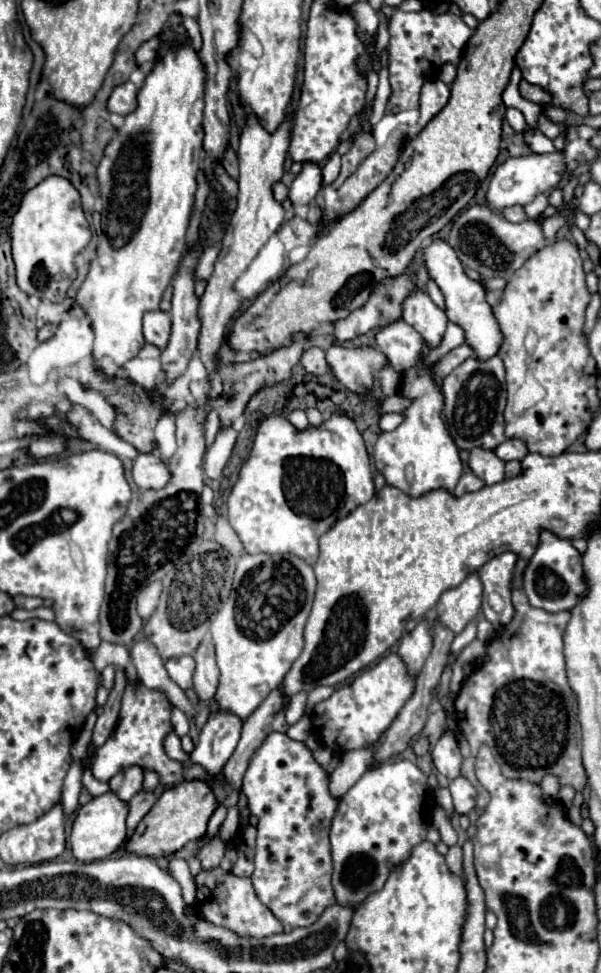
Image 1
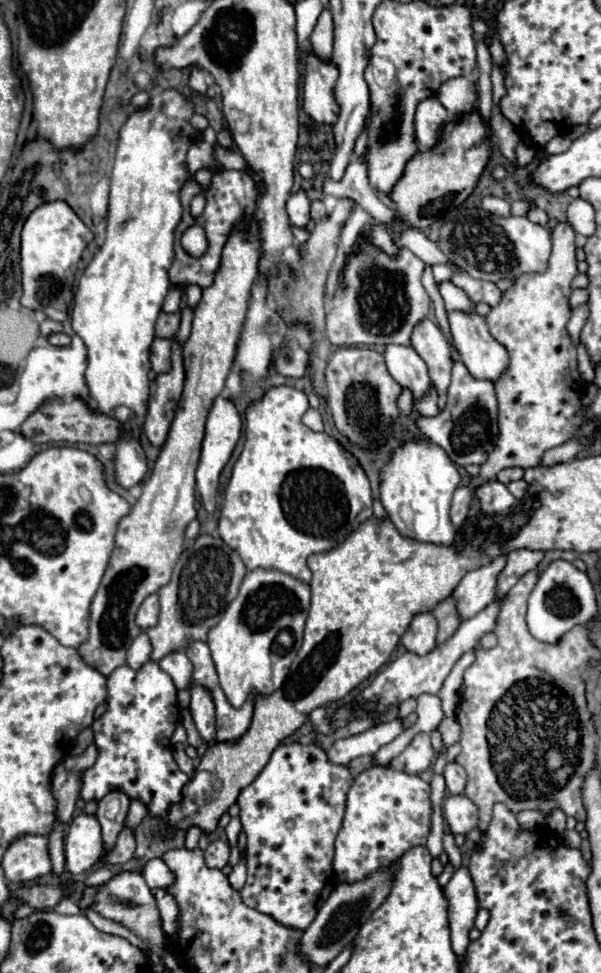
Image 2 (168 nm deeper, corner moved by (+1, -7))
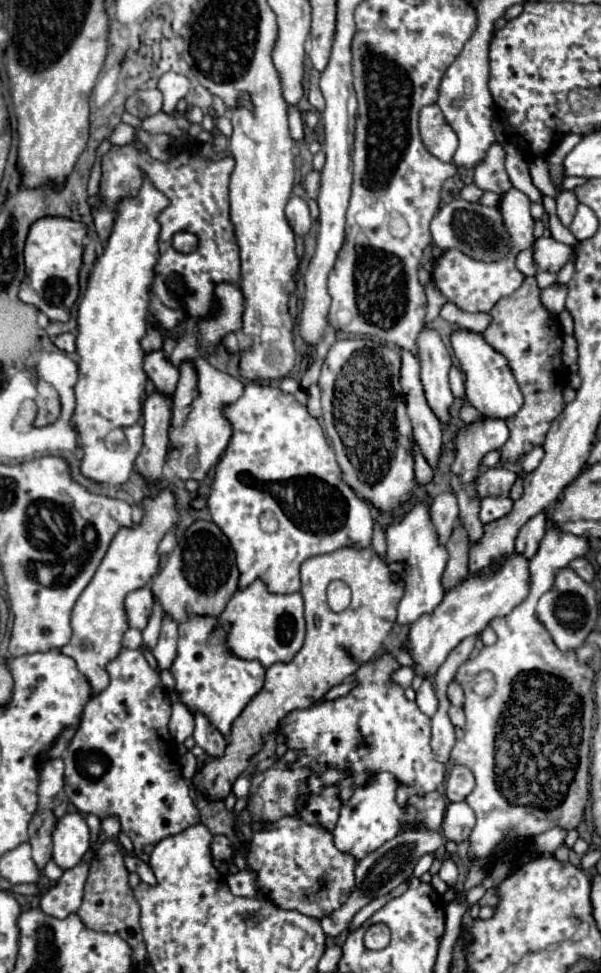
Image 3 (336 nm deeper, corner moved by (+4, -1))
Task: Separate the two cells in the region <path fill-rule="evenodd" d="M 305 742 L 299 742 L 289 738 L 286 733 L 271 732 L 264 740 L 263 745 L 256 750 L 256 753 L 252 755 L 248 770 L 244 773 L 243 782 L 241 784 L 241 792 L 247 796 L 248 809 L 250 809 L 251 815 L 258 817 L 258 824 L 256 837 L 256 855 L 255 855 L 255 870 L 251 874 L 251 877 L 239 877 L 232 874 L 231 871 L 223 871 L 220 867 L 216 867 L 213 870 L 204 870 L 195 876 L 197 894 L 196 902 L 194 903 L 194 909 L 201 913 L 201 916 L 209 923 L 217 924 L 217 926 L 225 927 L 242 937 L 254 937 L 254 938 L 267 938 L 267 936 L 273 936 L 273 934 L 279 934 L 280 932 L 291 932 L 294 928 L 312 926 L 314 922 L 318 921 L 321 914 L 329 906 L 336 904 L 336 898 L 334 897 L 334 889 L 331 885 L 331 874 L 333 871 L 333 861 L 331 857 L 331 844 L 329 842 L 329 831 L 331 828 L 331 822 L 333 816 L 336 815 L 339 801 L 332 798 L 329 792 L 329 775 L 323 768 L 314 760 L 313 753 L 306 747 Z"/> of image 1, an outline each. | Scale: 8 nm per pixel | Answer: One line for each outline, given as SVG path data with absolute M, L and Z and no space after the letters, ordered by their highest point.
M271 732L263 745L252 755L248 770L244 773L241 792L247 796L251 815L258 817L255 870L251 874L254 891L261 903L270 908L282 923L284 932L294 928L312 926L329 906L336 904L331 885L333 861L329 831L339 801L329 792L329 775L314 760L305 742L289 738L286 733Z
M216 867L213 870L202 869L195 881L197 894L193 908L209 923L233 930L242 937L267 938L283 931L282 923L258 898L251 877L235 876L231 871Z

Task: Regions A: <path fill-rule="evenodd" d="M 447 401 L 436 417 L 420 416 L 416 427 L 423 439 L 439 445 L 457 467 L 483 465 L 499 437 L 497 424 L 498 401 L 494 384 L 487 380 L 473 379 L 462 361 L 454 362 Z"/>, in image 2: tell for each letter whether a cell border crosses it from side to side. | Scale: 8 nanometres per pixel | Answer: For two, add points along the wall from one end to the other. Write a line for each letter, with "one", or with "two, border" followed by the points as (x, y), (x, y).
A: one

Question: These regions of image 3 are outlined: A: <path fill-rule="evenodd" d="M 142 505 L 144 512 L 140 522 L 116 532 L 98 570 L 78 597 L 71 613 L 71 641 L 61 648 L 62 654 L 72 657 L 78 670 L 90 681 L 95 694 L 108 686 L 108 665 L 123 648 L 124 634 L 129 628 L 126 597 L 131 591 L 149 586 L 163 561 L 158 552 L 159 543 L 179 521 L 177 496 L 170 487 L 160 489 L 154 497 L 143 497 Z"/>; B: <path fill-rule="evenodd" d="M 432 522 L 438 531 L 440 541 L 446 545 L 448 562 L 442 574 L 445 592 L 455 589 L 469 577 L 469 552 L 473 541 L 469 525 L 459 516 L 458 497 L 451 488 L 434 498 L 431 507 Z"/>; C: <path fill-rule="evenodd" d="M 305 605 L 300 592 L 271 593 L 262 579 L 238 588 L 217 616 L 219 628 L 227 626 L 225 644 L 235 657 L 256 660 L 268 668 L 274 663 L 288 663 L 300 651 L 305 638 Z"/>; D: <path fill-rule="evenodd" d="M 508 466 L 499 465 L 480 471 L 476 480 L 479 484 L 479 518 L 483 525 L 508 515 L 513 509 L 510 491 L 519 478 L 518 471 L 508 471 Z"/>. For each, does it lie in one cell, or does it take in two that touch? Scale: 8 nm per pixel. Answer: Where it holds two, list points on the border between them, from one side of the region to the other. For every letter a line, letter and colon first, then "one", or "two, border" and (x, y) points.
A: one
B: two, border (458, 515), (451, 529), (445, 543)
C: one
D: two, border (508, 497), (483, 496), (481, 498)

